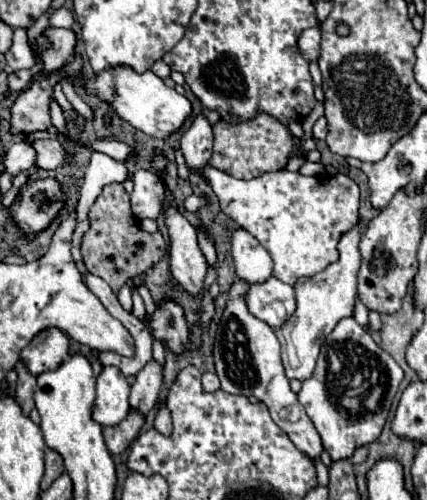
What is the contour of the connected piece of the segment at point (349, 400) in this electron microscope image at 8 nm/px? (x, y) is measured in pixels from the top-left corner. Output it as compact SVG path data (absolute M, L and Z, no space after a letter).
M341 320L337 324L321 348L313 376L303 382L297 394L331 460L349 460L359 446L379 438L401 380L401 366L373 342L365 328L355 320Z

